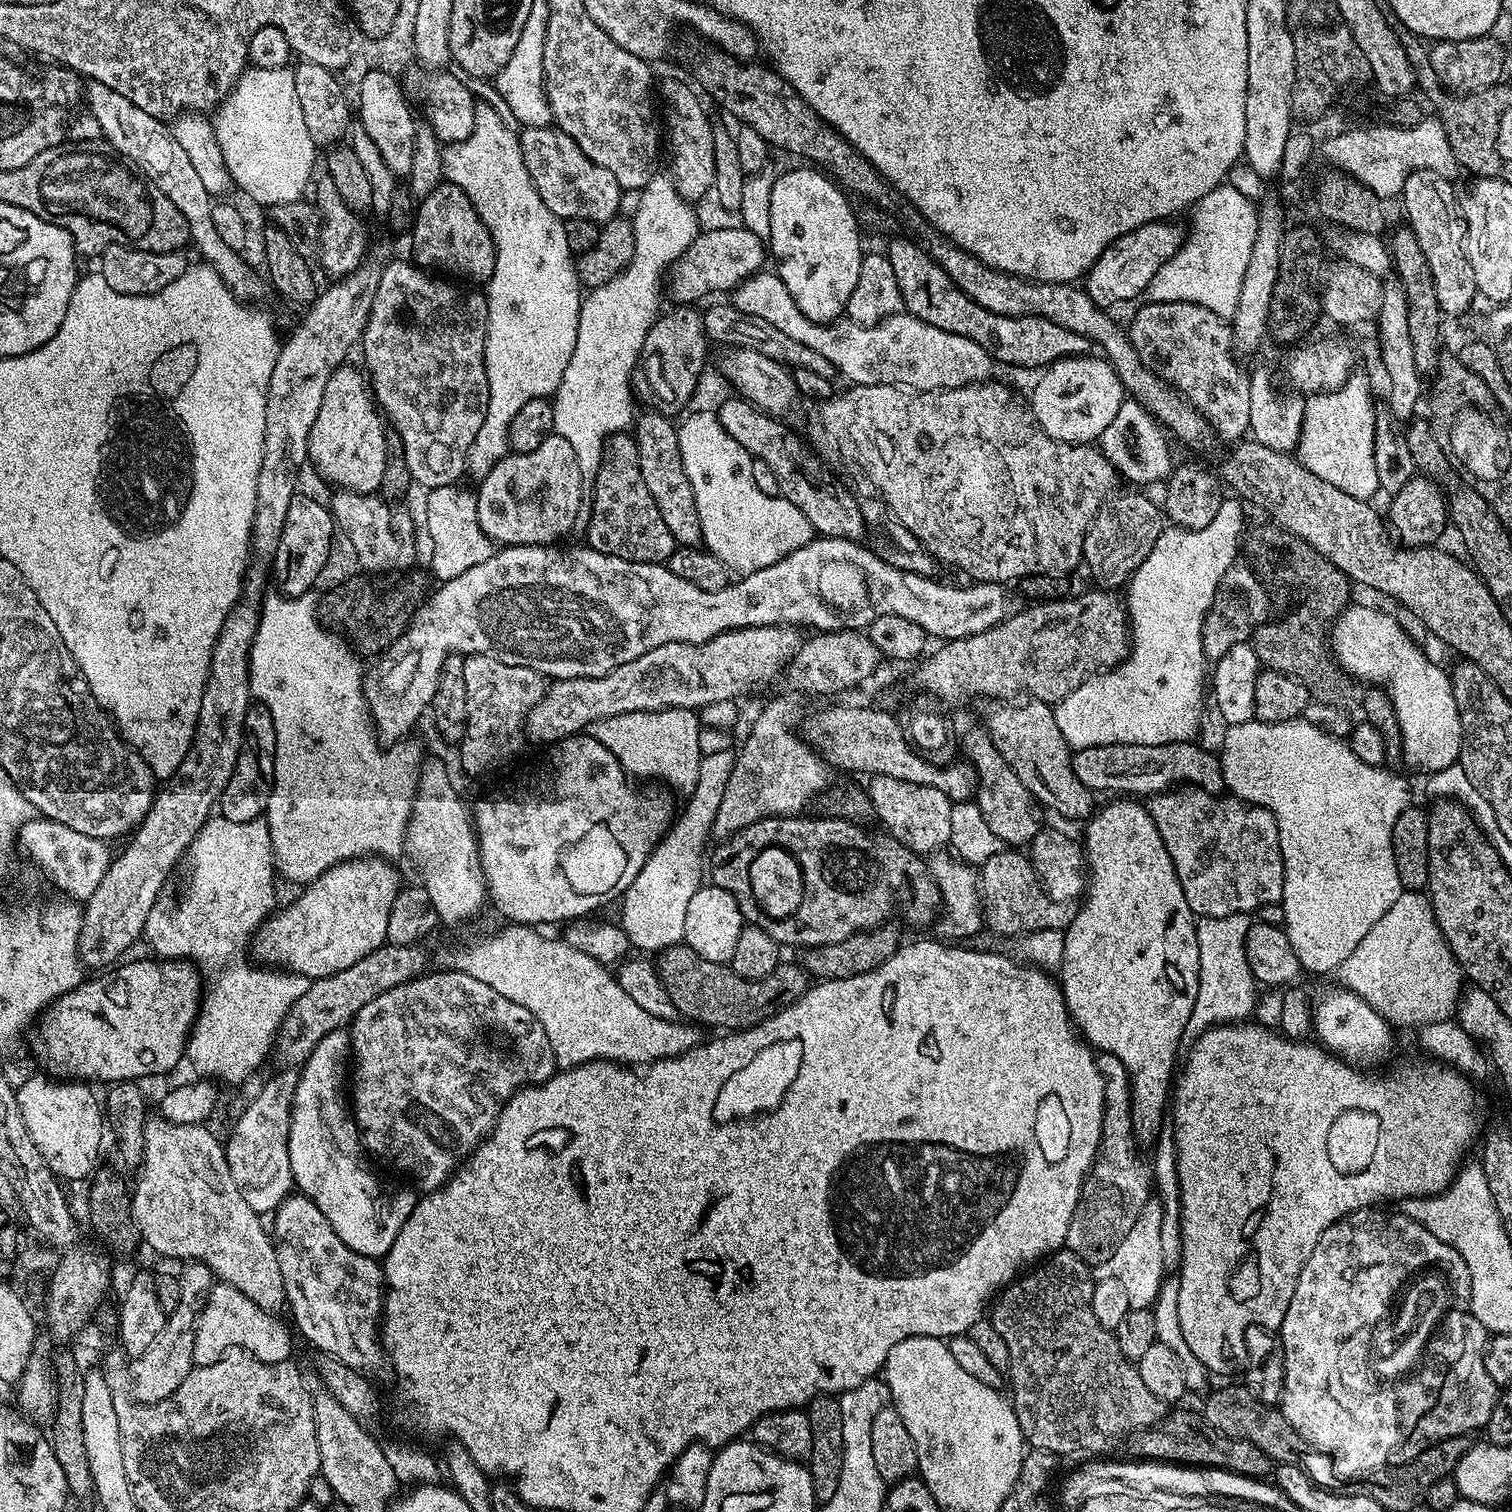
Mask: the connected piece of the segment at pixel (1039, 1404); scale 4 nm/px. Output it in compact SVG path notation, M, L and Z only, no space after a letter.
M1061 1250L1051 1253L1047 1258L1039 1261L1031 1270L1025 1271L1023 1275L1013 1280L1003 1292L999 1293L998 1299L990 1308L990 1319L994 1330L998 1330L998 1334L1002 1334L1002 1339L1006 1341L1006 1350L1010 1350L1006 1380L1008 1384L1009 1382L1012 1383L1012 1392L1016 1395L1014 1398L1011 1397L1010 1403L1013 1410L1016 1411L1018 1426L1022 1430L1025 1441L1033 1449L1050 1451L1057 1458L1063 1458L1063 1456L1082 1456L1080 1458L1099 1457L1101 1455L1099 1452L1110 1451L1123 1436L1128 1438L1137 1432L1143 1432L1146 1428L1153 1428L1155 1424L1159 1424L1166 1416L1164 1401L1154 1398L1154 1393L1146 1387L1146 1382L1142 1382L1142 1374L1139 1367L1133 1361L1127 1360L1122 1354L1122 1350L1118 1350L1118 1342L1115 1335L1109 1329L1101 1326L1098 1318L1094 1318L1094 1310L1092 1309L1093 1294L1093 1269L1085 1260L1078 1258L1078 1254Z

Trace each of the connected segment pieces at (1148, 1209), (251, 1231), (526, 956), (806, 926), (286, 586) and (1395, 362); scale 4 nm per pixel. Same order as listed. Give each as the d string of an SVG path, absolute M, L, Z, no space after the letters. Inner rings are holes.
M1150 1198L1146 1206L1142 1206L1142 1214L1130 1226L1126 1238L1118 1242L1114 1254L1102 1265L1099 1265L1099 1278L1118 1278L1126 1289L1130 1308L1151 1308L1152 1303L1158 1298L1160 1284L1165 1278L1162 1266L1162 1250L1160 1249L1160 1228L1162 1227L1162 1206L1159 1200Z
M163 1118L149 1119L145 1126L143 1164L138 1168L140 1177L136 1188L131 1189L132 1217L140 1231L141 1241L149 1244L160 1256L180 1259L180 1262L205 1264L217 1281L242 1290L250 1302L269 1314L283 1313L286 1308L282 1266L278 1266L278 1254L273 1237L262 1221L261 1213L246 1206L246 1198L234 1186L234 1174L230 1174L225 1145L204 1124L178 1125Z
M576 922L568 932L568 944L564 940L547 940L543 931L526 924L509 923L497 936L488 936L477 944L469 946L465 952L456 952L452 956L451 967L458 972L486 982L490 990L498 990L502 998L526 1006L534 1018L546 1030L550 1041L550 1050L554 1050L557 1069L577 1068L579 1064L589 1064L591 1060L611 1060L613 1064L625 1066L647 1066L656 1060L665 1060L671 1056L680 1056L701 1043L701 1029L691 1022L675 1024L678 1013L670 994L662 986L655 974L643 976L632 964L624 964L616 980L600 964L616 964L627 952L630 952L628 938L621 930L607 932L600 924Z
M803 815L795 816L763 816L758 822L746 826L741 832L735 832L733 836L727 837L716 849L710 852L710 872L712 868L711 883L717 888L726 890L734 894L734 898L740 907L740 913L751 924L751 927L766 930L770 938L774 938L777 944L799 950L817 948L827 944L837 944L843 940L848 940L858 932L870 932L873 928L880 927L881 924L889 923L892 917L892 903L897 900L900 903L900 912L916 928L924 928L935 925L936 917L941 910L940 891L936 885L936 879L932 876L931 867L926 863L925 857L915 852L908 851L907 848L901 847L896 842L889 843L889 848L880 848L880 844L867 831L867 827L861 826L851 820L843 818L823 818L824 820L803 820Z
M297 494L286 510L286 526L282 538L278 538L276 555L270 568L274 573L274 584L285 597L306 596L313 591L316 579L324 572L328 564L328 555L332 552L332 532L334 521L327 503L319 504L312 496Z
M1399 282L1383 285L1383 298L1374 327L1380 331L1380 360L1384 363L1384 372L1388 375L1388 407L1386 412L1393 421L1408 422L1417 415L1416 403L1420 400L1421 375L1414 366L1414 346L1408 333L1408 303L1404 287Z

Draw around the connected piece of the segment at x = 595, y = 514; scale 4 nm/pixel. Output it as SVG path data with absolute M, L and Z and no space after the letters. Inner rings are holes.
M623 431L608 437L601 450L600 468L590 488L590 500L591 496L586 525L587 547L630 562L647 564L665 563L676 551L678 545L674 534L670 534L666 522L662 522L662 514L658 514L658 506L654 506L654 498L642 479L635 435Z

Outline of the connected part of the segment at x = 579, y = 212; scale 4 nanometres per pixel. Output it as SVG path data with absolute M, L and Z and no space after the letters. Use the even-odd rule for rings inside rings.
M528 126L523 131L518 136L522 162L526 162L526 170L530 170L530 178L542 202L552 213L565 222L593 220L596 226L603 225L617 215L622 189L618 178L614 178L606 166L590 162L578 144L555 126Z

